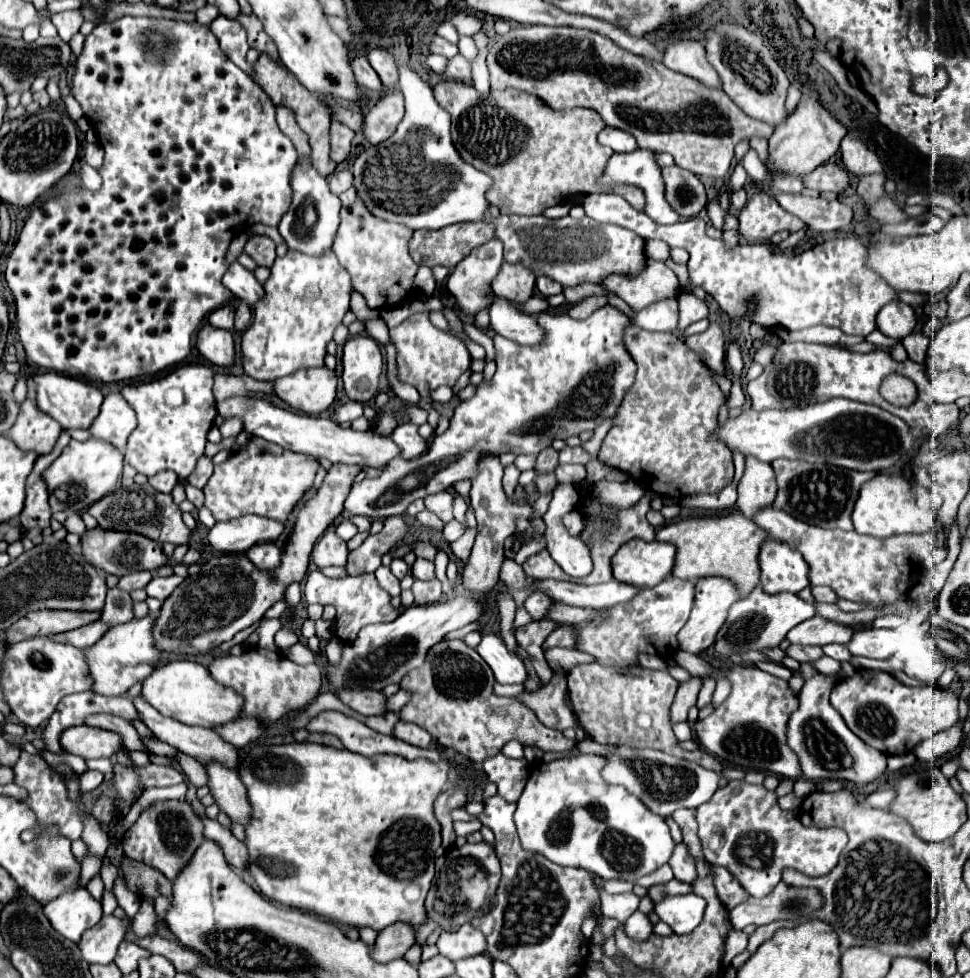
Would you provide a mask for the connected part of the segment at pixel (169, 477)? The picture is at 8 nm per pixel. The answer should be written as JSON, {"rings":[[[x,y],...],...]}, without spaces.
{"rings":[[[162,470],[162,472],[154,474],[154,476],[150,476],[148,482],[150,482],[158,492],[170,494],[172,488],[178,484],[178,476],[176,476],[176,472],[172,472],[172,470]]]}

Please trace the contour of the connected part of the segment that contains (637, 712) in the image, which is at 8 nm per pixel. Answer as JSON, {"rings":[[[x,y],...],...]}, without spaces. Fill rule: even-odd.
{"rings":[[[574,666],[568,672],[568,694],[572,700],[572,710],[578,724],[588,732],[588,736],[598,744],[630,744],[632,748],[658,748],[672,750],[674,756],[684,760],[702,760],[702,766],[722,766],[708,752],[686,752],[678,746],[672,732],[670,706],[678,682],[660,670],[648,670],[634,666],[626,672],[602,666]]]}

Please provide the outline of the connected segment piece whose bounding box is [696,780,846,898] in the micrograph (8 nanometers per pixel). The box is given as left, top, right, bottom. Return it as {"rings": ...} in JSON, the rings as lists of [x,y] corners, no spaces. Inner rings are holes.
{"rings":[[[732,780],[724,788],[718,788],[710,802],[696,808],[696,820],[700,826],[698,836],[702,840],[706,860],[730,870],[754,898],[770,894],[782,880],[784,868],[794,868],[808,876],[824,876],[838,864],[838,856],[846,846],[846,832],[840,828],[808,828],[800,822],[796,812],[786,812],[778,806],[776,794],[772,790],[766,790],[764,786],[752,786],[742,780]]]}

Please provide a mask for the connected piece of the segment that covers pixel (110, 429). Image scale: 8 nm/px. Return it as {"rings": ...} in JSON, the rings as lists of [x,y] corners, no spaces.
{"rings":[[[108,394],[102,402],[100,416],[88,430],[94,438],[110,442],[118,450],[122,450],[134,428],[136,428],[136,416],[130,404],[126,404],[126,400],[122,400],[120,394]]]}

